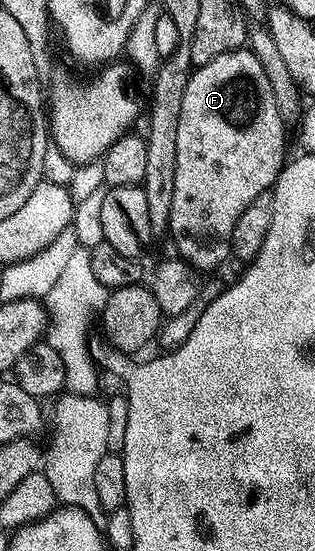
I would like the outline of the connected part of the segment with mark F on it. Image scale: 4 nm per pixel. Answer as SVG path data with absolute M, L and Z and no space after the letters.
M248 48L232 50L223 56L215 56L211 64L196 67L187 80L187 92L183 92L183 108L179 112L179 136L175 140L175 197L171 200L171 216L169 217L168 237L179 244L179 252L185 261L191 263L198 271L213 270L226 257L230 257L229 237L235 228L235 220L243 216L243 212L255 200L255 196L272 191L277 183L281 167L287 161L285 154L285 130L287 124L279 116L279 104L275 104L275 92L271 92L271 80L267 80L267 72L263 72L263 64L255 60Z

